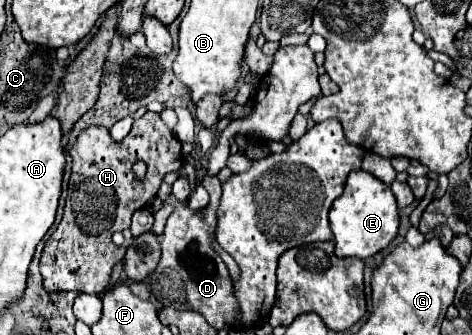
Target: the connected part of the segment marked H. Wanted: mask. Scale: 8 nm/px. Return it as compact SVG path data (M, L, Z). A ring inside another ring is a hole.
M146 113L144 117L136 119L132 125L132 131L122 141L114 141L106 127L88 127L78 135L72 147L72 177L68 181L68 197L66 197L64 215L58 229L50 237L56 243L56 247L44 247L42 259L40 259L40 275L44 279L44 289L48 293L78 291L78 293L100 295L108 287L112 267L118 261L122 261L126 253L122 247L116 247L112 243L112 235L116 231L128 229L134 211L142 209L158 193L162 177L182 167L184 161L182 161L180 149L182 149L180 141L166 127L160 113ZM136 159L142 159L148 165L146 181L134 181L132 165Z

